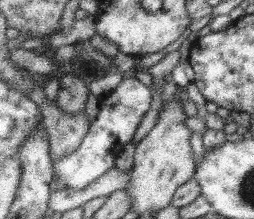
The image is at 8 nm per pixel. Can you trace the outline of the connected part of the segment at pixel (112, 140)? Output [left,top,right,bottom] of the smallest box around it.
[53,73,151,191]

